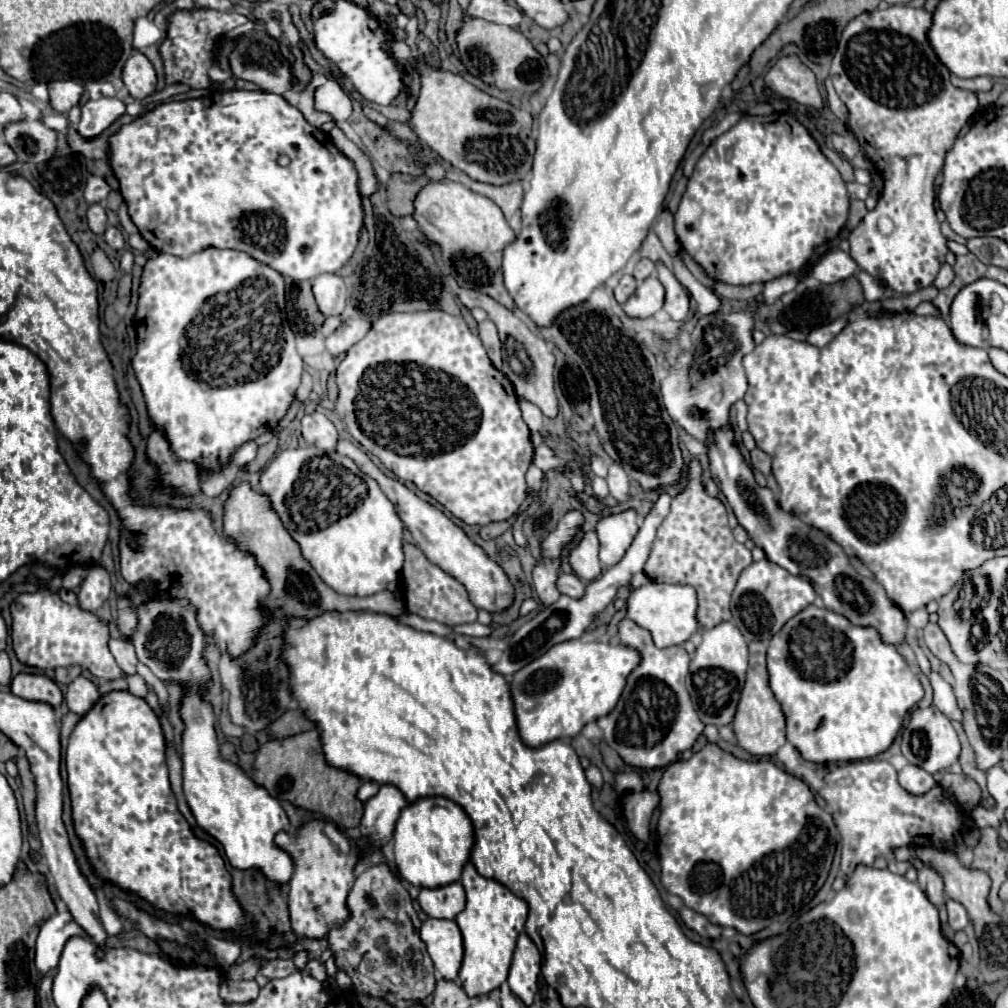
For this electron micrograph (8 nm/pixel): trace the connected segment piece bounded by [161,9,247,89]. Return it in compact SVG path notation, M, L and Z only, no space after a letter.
M197 9L197 11L181 11L169 17L169 29L167 37L161 45L161 57L165 63L167 83L185 83L191 89L209 89L211 79L207 77L207 69L213 65L211 59L211 45L217 39L217 35L235 29L239 25L247 23L247 17L241 13L221 13L211 9Z

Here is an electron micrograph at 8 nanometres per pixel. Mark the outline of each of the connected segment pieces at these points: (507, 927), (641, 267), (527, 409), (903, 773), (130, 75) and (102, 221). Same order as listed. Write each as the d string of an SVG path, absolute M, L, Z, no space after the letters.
M471 863L465 865L461 883L467 891L465 911L457 915L457 925L463 933L465 957L459 971L459 979L469 997L487 995L493 989L499 989L509 975L511 959L515 951L515 941L525 927L529 905L513 895L505 885L481 877Z
M639 259L635 265L633 265L633 277L637 279L637 283L643 283L649 275L653 275L655 271L655 263L649 261L649 259Z
M521 401L521 411L523 411L523 421L527 423L527 427L531 429L531 433L541 431L541 423L543 423L543 413L537 405L529 403L529 401Z
M907 765L905 769L899 771L899 785L905 791L909 791L911 795L919 797L919 795L929 793L937 785L937 781L925 769L919 769L915 765Z
M135 53L127 59L127 65L123 67L123 83L129 89L131 97L141 101L155 93L157 89L157 71L149 63L149 59L141 53Z
M95 203L95 205L89 207L87 221L89 221L89 229L93 233L97 233L97 235L105 233L105 229L107 229L107 213L105 213L105 209L99 203Z

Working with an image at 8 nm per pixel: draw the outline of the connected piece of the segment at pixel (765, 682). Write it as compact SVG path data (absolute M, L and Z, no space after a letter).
M761 641L749 643L749 681L743 687L743 697L739 701L733 729L737 743L751 755L775 755L777 749L787 743L787 717L769 687L767 645Z

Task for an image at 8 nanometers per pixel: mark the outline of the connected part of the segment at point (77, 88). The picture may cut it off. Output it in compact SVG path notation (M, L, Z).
M51 81L49 95L51 95L53 109L59 113L67 113L73 105L79 103L83 95L83 85L75 81Z

